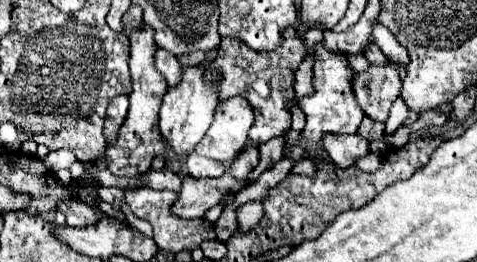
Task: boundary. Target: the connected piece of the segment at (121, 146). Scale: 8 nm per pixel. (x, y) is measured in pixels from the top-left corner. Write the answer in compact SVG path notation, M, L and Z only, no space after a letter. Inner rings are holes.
M142 23L138 31L128 35L130 39L130 73L132 73L132 93L130 93L130 109L124 125L118 131L118 139L108 145L106 163L108 171L116 177L134 177L136 173L146 173L150 169L150 161L156 153L164 153L166 145L160 139L158 129L158 111L162 105L162 97L168 91L164 75L154 65L154 55L158 45L154 41L154 31L148 23Z

